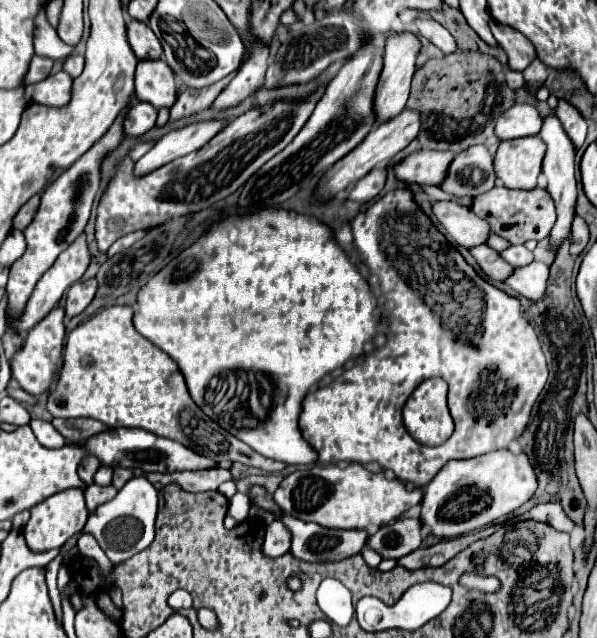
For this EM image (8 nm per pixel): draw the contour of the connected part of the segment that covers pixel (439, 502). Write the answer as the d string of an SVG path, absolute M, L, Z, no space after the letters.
M506 449L492 451L486 455L480 455L480 463L476 459L466 459L466 461L448 461L438 475L424 487L424 497L422 497L422 511L420 511L420 521L422 525L428 525L430 535L438 539L452 539L466 535L470 531L476 531L480 527L496 523L500 517L512 513L520 505L524 505L536 491L536 475L534 469L524 453L512 455Z

